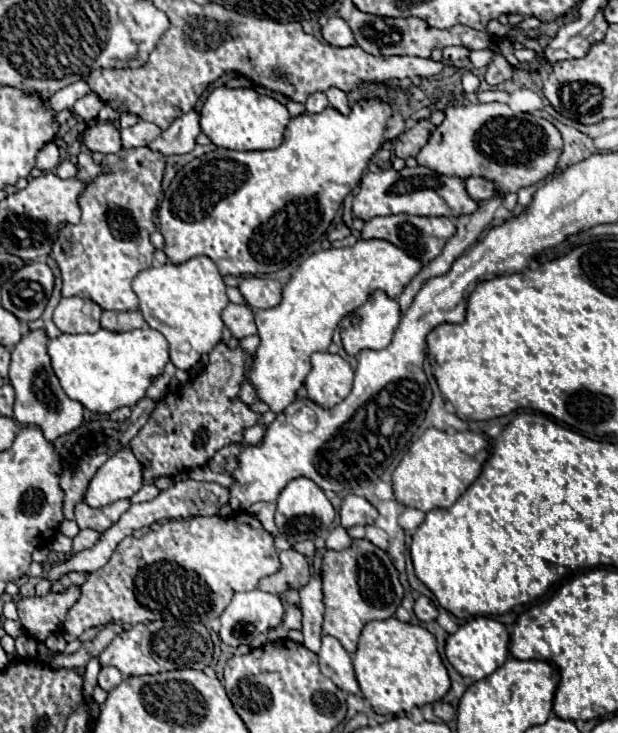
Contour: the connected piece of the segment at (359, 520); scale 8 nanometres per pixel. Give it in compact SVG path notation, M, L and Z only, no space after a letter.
M348 494L342 502L340 508L340 516L342 516L342 526L350 528L350 526L366 526L366 524L374 524L378 510L362 496L356 494Z

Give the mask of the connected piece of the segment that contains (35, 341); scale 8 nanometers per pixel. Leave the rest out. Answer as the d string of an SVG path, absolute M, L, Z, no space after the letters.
M42 328L26 330L22 340L12 350L10 362L10 384L16 390L16 404L14 404L14 418L22 426L36 426L44 432L46 440L56 440L62 434L76 430L82 424L82 404L68 398L50 366L50 356L46 352L48 336Z

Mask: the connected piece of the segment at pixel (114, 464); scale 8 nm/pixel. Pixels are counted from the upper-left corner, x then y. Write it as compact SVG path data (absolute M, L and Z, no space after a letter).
M130 450L116 452L90 480L84 504L90 508L108 506L116 500L132 498L142 488L142 466Z

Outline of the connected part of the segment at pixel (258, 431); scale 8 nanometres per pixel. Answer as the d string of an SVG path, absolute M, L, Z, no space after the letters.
M252 426L246 430L242 444L258 444L262 440L262 434L264 434L264 426Z

